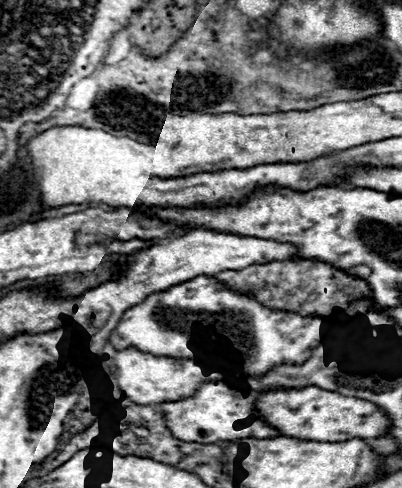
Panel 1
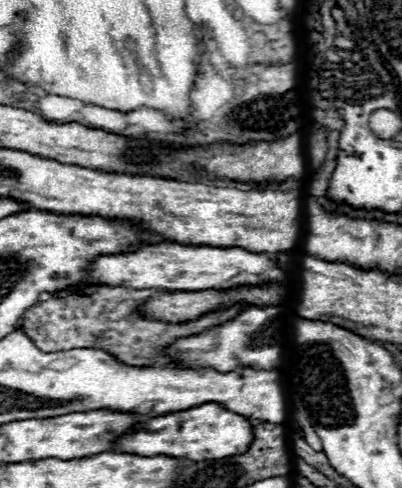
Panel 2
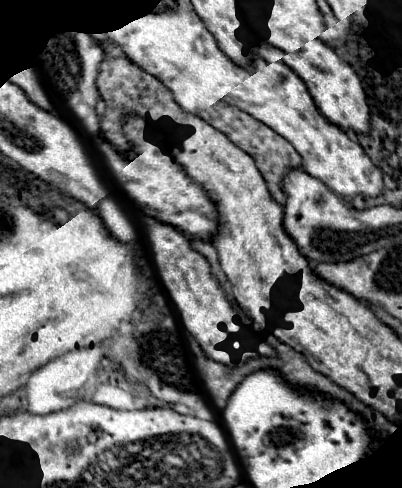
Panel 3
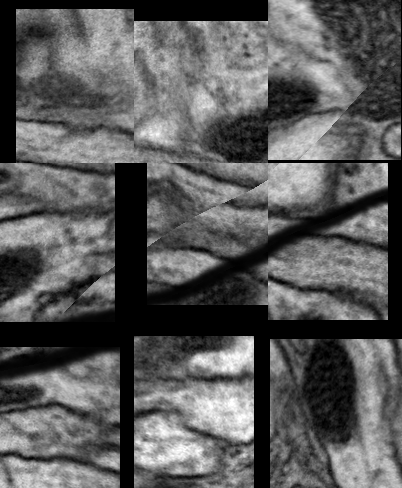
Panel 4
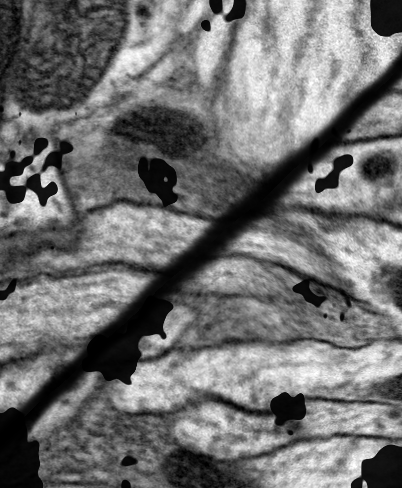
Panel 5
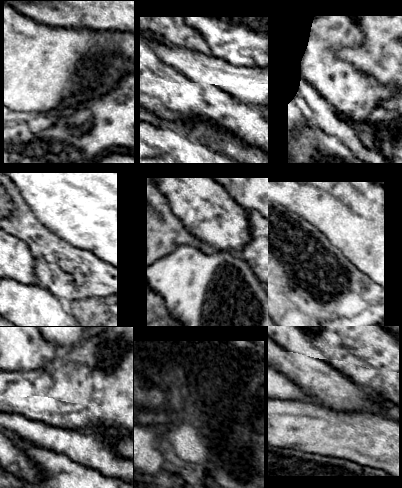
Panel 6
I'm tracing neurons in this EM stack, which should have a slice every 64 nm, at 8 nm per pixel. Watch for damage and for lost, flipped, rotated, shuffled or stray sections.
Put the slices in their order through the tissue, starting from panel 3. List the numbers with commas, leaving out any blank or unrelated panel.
3, 5, 2, 4, 1, 6

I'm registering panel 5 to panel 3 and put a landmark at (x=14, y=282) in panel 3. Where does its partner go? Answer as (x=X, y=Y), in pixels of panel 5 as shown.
(x=312, y=55)

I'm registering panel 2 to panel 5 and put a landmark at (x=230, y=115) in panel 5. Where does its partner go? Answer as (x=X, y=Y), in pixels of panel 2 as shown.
(x=213, y=99)

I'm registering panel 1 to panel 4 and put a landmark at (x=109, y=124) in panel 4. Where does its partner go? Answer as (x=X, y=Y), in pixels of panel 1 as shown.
(x=333, y=100)

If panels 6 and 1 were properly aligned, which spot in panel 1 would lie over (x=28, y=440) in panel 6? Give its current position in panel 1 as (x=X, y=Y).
(x=128, y=235)

